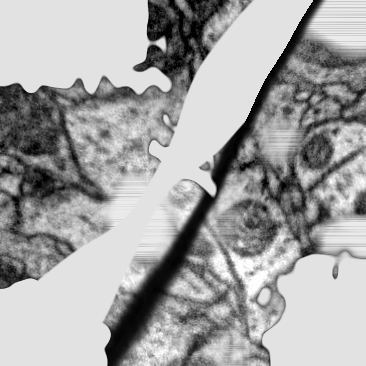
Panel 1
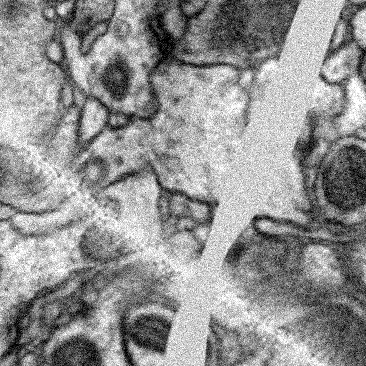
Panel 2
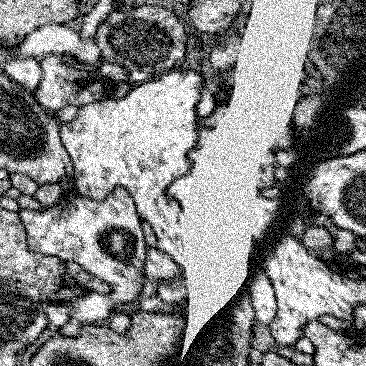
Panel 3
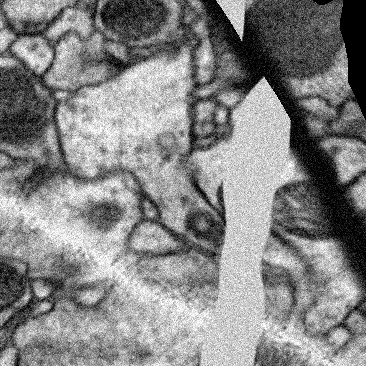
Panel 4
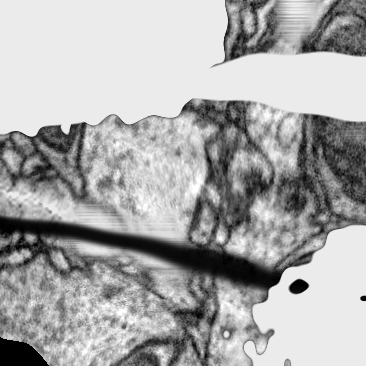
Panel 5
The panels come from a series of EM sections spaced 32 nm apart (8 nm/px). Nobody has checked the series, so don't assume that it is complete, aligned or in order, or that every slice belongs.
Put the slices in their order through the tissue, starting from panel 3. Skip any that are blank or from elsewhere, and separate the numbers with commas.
3, 2, 4, 1, 5

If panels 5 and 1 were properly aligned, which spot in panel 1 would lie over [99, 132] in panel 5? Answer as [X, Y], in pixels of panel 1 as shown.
[88, 134]

